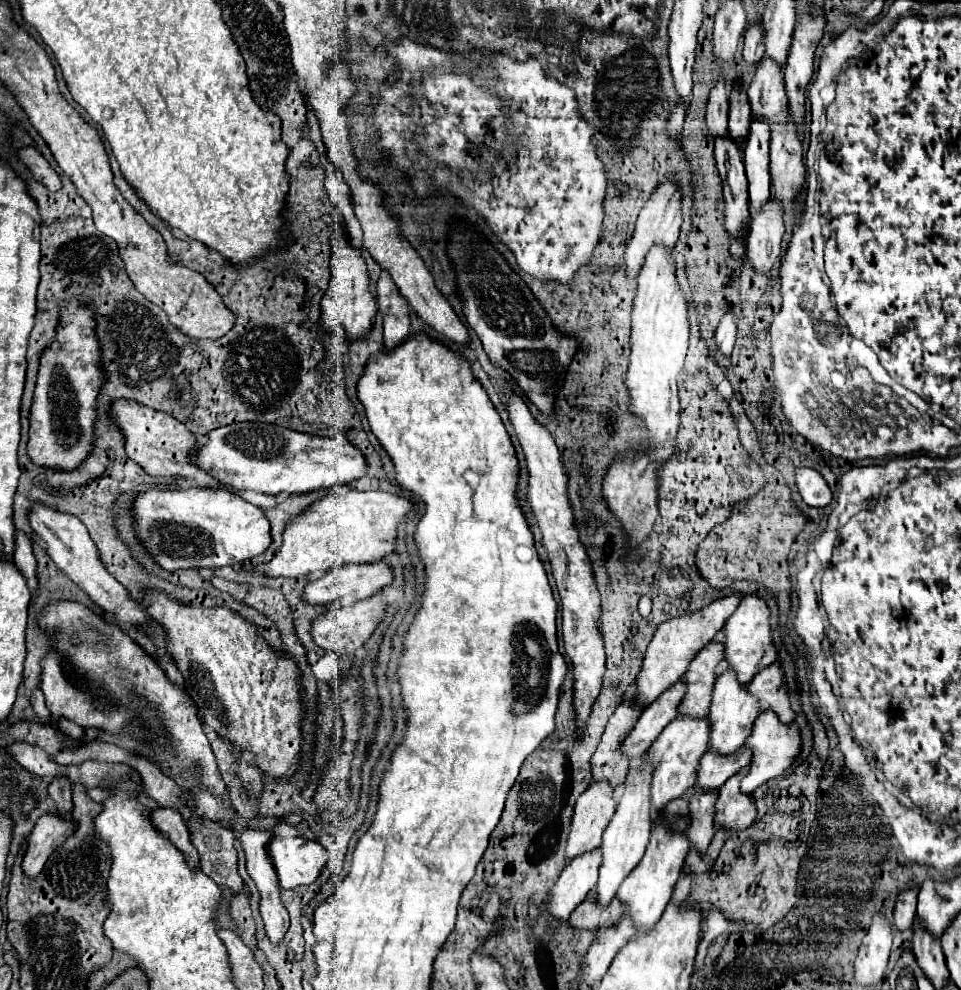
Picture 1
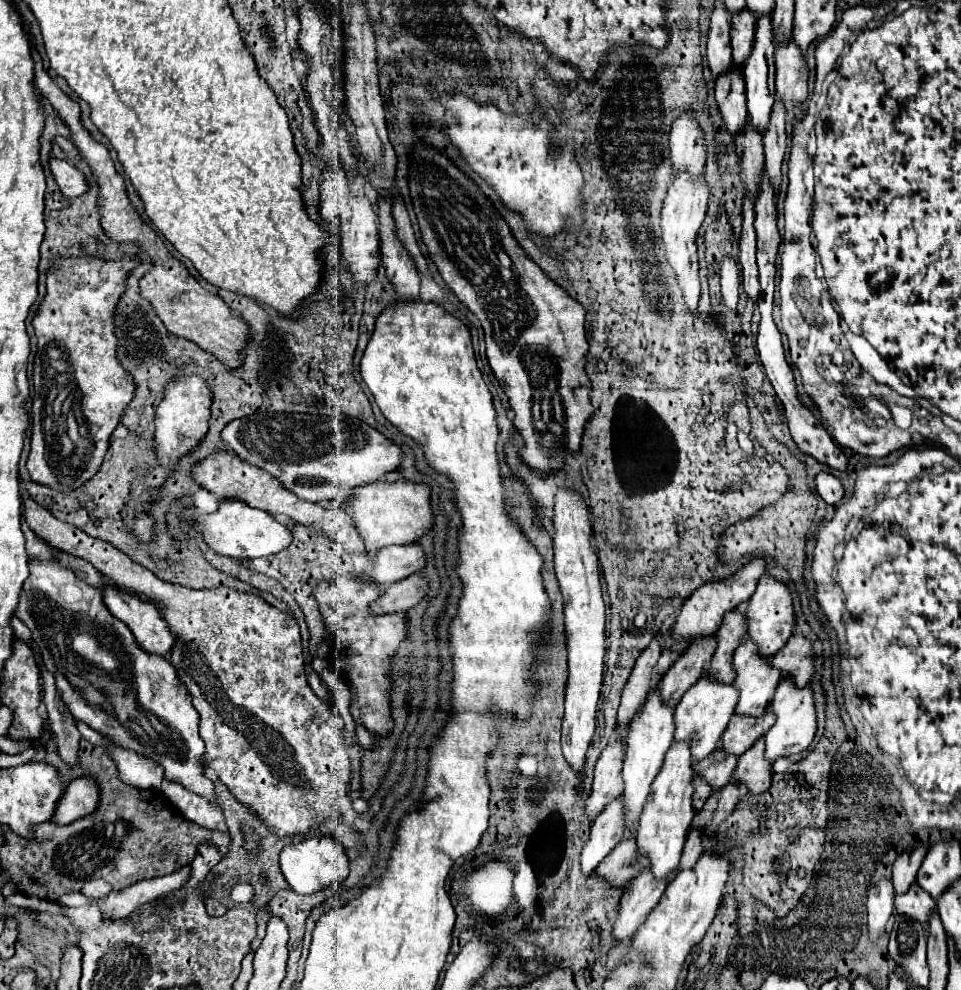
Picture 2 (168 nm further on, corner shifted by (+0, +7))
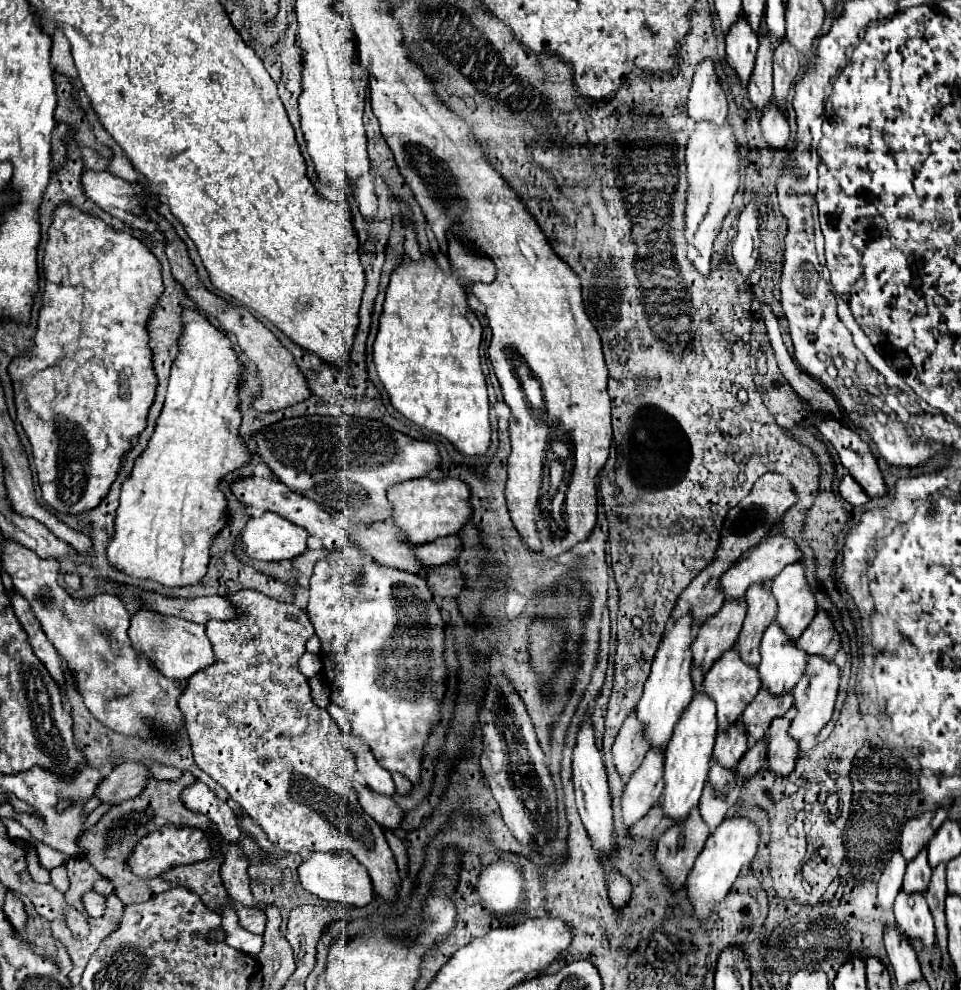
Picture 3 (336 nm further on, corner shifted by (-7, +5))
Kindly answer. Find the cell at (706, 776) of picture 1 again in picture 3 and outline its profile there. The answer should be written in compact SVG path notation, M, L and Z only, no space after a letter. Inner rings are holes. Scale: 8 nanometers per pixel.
M760 689L754 701L742 713L742 723L748 731L750 743L760 741L764 737L764 731L770 727L770 721L774 717L784 715L792 705L794 705L792 693L774 697L774 693L766 693L766 689Z

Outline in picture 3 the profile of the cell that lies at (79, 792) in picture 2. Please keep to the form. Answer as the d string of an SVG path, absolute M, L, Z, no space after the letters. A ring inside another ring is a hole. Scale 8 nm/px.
M124 761L114 767L114 771L100 783L98 797L102 803L122 803L124 799L136 797L152 777L150 769L140 761Z

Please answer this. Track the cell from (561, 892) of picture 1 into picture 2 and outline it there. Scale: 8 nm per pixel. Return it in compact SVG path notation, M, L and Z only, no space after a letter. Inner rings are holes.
M621 799L609 803L591 825L591 835L581 851L581 871L585 877L621 843L623 839L623 805Z

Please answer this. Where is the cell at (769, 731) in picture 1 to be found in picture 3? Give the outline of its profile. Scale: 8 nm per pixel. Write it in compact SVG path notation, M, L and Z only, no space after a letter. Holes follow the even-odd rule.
M808 657L808 671L798 681L798 685L792 689L796 699L798 715L794 717L790 725L790 735L794 739L802 739L806 733L818 733L832 717L836 695L838 695L838 683L840 683L840 667L832 661L822 661L822 657Z

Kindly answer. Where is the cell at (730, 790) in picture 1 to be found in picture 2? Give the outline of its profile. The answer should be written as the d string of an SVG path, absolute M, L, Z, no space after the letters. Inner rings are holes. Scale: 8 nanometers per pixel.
M759 739L749 751L739 757L739 763L733 771L733 781L739 787L745 787L749 795L761 795L771 785L771 765L763 759L765 741Z

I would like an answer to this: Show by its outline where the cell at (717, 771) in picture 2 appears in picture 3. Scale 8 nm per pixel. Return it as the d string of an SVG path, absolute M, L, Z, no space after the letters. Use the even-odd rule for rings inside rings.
M736 721L734 725L730 725L730 729L718 731L714 745L714 759L726 769L734 769L742 759L742 755L746 753L746 749L748 749L746 729L742 729L742 723Z

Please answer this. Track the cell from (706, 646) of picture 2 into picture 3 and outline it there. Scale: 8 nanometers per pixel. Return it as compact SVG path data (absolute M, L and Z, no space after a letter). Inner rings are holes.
M740 597L738 601L726 601L714 617L708 617L692 643L694 663L700 663L702 669L708 671L724 651L734 647L744 623L744 615L746 599Z

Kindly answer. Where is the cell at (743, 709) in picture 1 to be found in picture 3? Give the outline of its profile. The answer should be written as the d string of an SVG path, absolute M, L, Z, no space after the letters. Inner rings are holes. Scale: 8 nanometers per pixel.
M776 621L766 629L762 637L760 655L762 661L758 671L762 683L776 695L792 691L802 673L806 673L808 655L796 647L796 641L790 641L790 637L782 633L782 627Z

